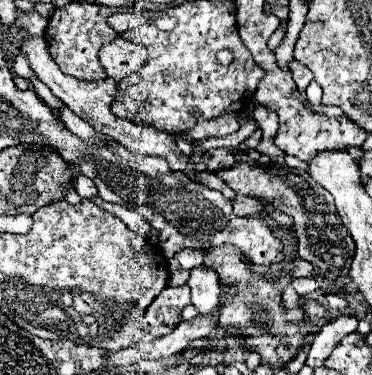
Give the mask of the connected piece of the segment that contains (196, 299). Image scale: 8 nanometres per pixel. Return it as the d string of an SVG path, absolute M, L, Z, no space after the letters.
M197 266L191 270L191 278L187 280L191 286L191 304L199 314L213 314L219 306L219 276L209 272L209 268Z

